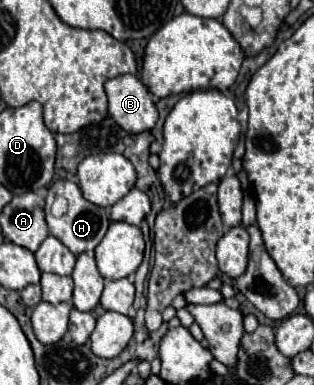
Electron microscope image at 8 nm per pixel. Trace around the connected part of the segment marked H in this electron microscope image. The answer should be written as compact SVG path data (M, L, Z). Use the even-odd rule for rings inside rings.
M59 179L55 181L51 187L49 187L49 195L47 195L47 205L45 205L45 213L47 213L47 225L49 225L49 231L51 235L55 235L65 247L69 247L71 253L79 255L79 253L85 253L85 251L93 251L103 235L107 233L107 227L109 227L109 209L103 209L99 205L93 205L89 203L83 195L81 195L81 189L73 183L73 181L67 181L67 179ZM57 195L63 195L67 197L69 201L69 211L63 215L63 217L53 217L49 213L51 209L51 203Z

